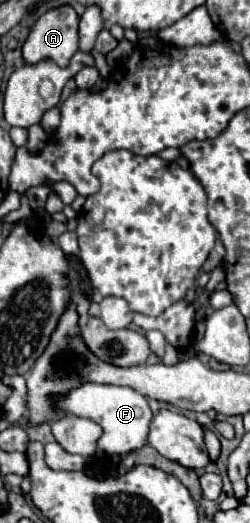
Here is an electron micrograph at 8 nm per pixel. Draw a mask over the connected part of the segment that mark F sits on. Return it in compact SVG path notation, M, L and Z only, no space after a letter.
M83 383L81 387L69 391L65 397L57 399L57 409L63 413L73 413L77 417L87 417L99 423L103 427L99 449L105 451L107 455L125 455L135 449L141 449L147 441L149 423L153 417L147 405L147 397L133 391L131 387L95 385L95 383Z

